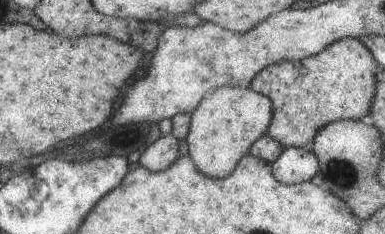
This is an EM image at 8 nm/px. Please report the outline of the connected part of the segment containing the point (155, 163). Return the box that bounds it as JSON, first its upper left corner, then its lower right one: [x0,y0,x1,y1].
[137,134,179,172]

